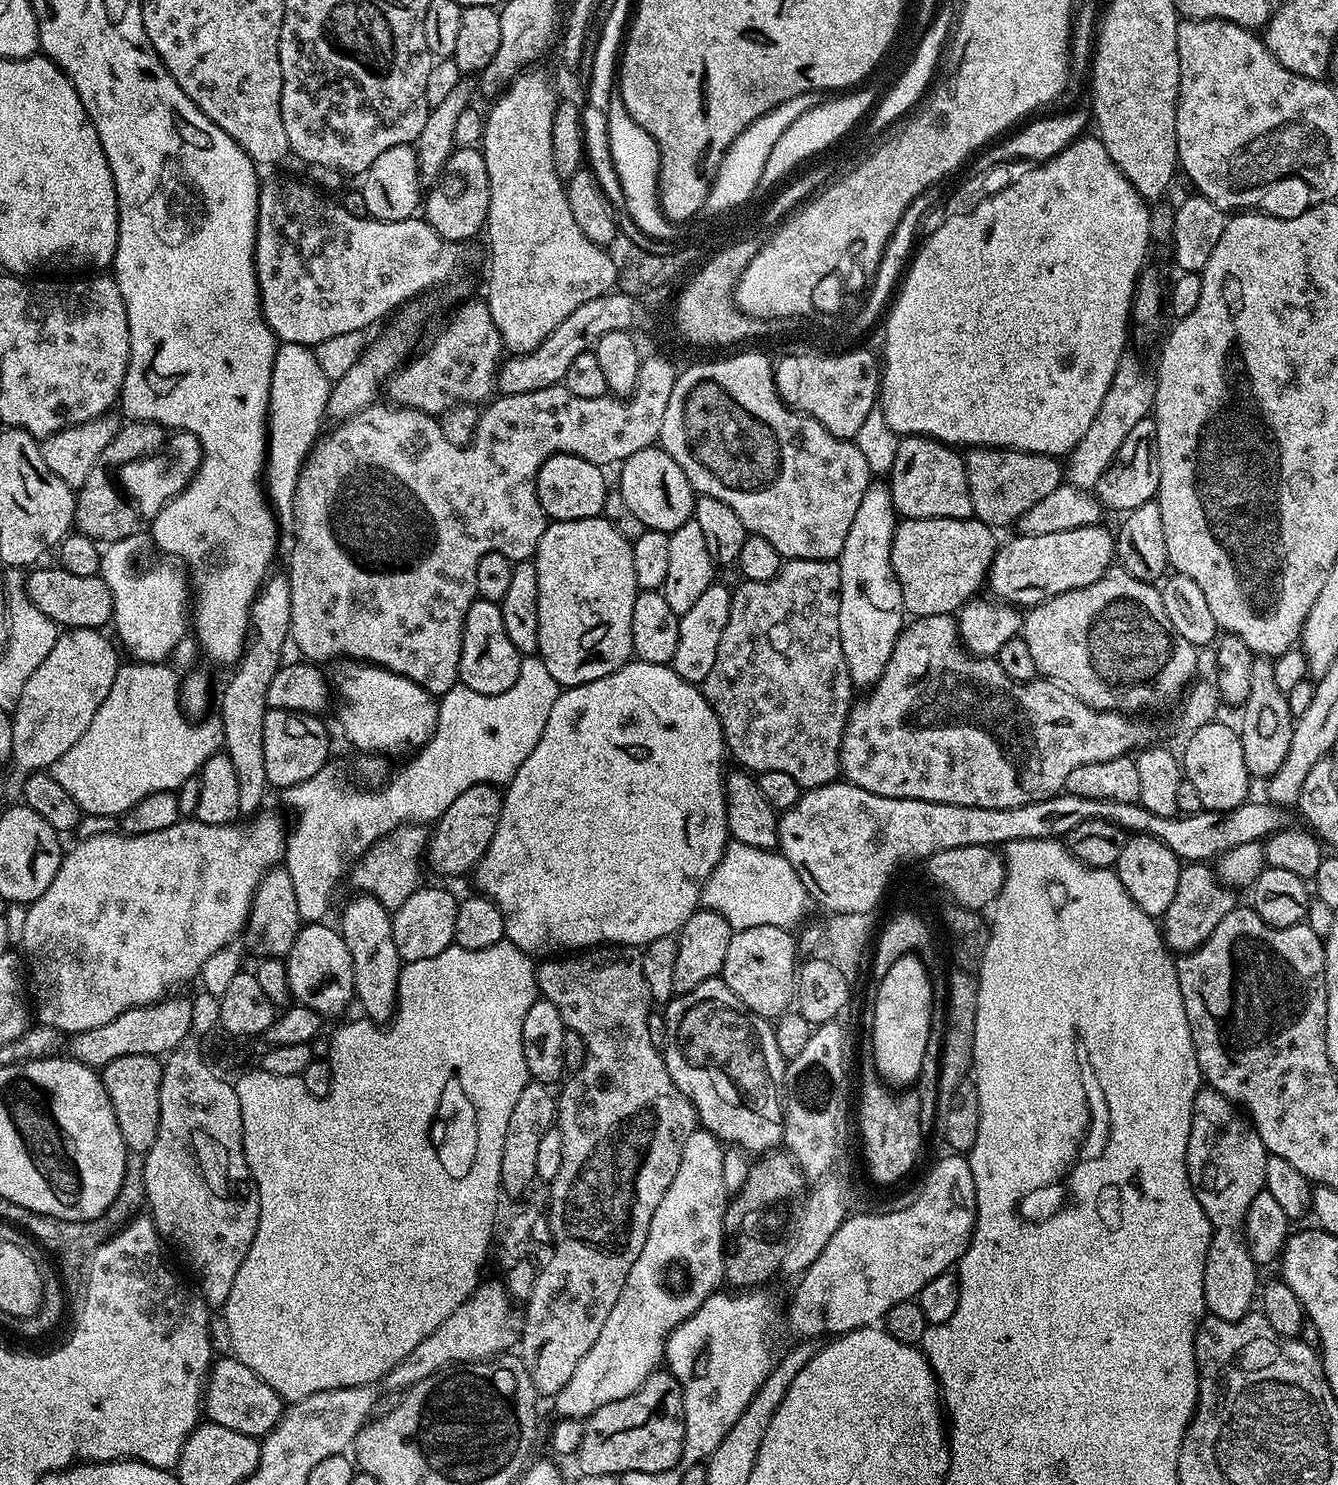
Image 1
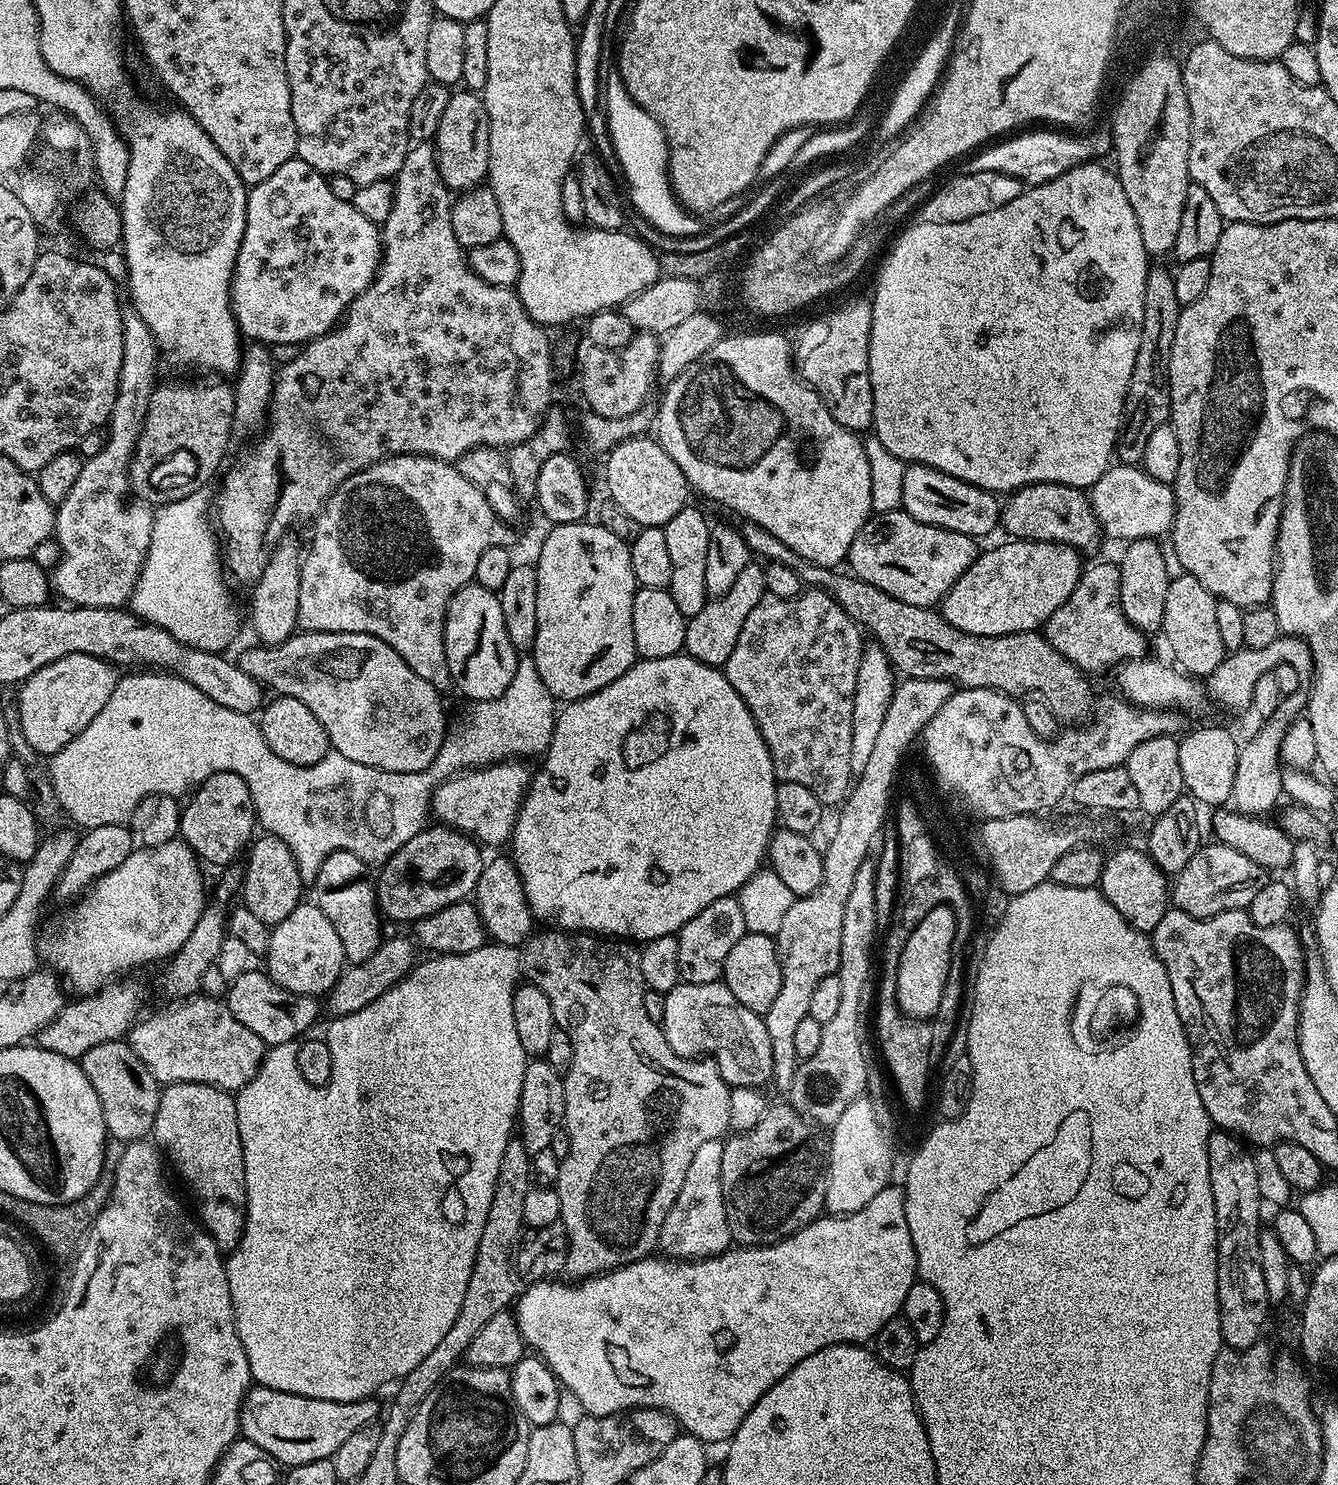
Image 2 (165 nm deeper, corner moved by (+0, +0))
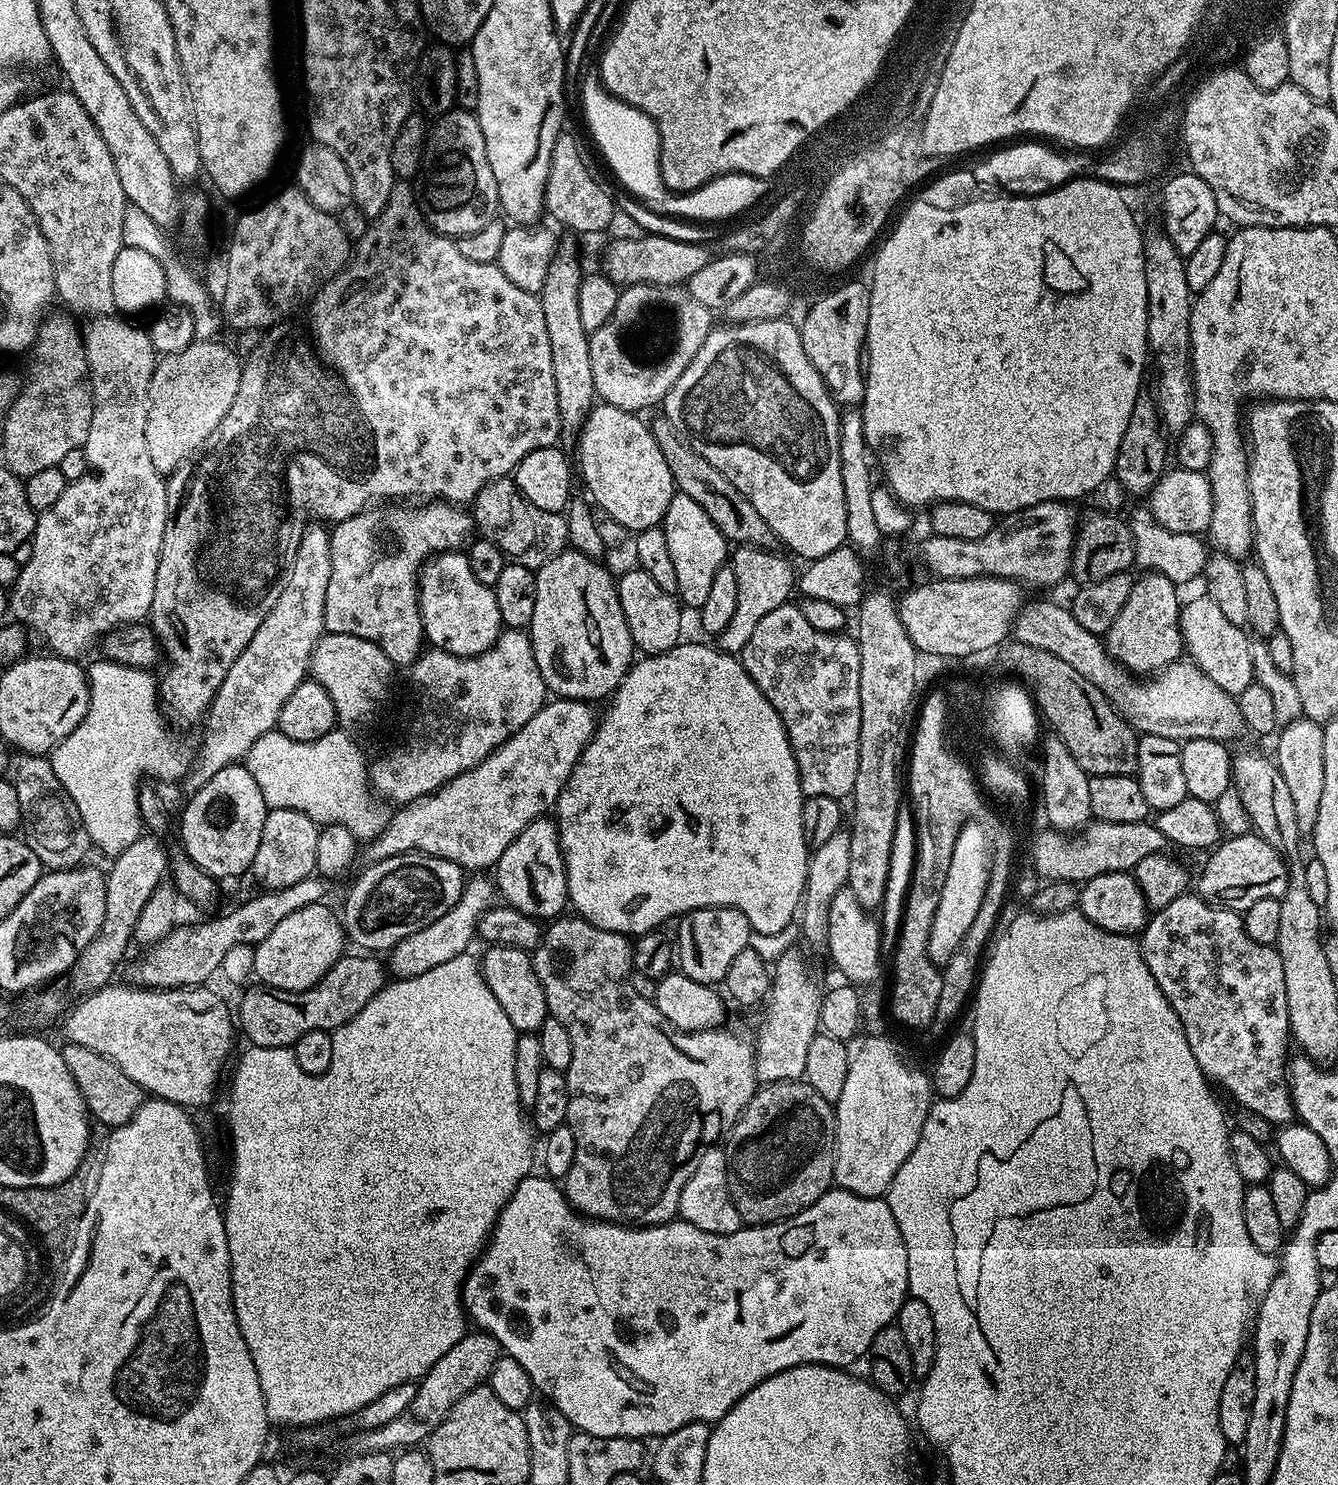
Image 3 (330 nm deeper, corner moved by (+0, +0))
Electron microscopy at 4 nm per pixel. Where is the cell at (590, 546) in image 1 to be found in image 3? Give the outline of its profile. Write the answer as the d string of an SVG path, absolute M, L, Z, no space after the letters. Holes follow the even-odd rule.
M565 550L535 569L534 618L530 639L534 662L538 662L538 670L542 670L544 684L553 697L585 702L597 702L603 696L604 699L611 697L634 663L630 626L626 626L626 618L622 614L616 580L604 566L599 560L586 558L586 554Z

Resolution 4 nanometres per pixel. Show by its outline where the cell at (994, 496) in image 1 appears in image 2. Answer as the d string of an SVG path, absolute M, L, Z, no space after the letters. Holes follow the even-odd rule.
M1038 482L1017 488L1003 501L999 527L1005 528L1009 537L1018 540L1055 542L1077 550L1094 547L1096 539L1102 536L1089 497L1081 489L1054 482Z

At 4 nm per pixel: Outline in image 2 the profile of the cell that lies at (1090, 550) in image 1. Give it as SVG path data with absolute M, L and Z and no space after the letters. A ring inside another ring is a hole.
M1015 538L1007 541L1009 544L1000 544L989 552L981 551L975 562L954 582L954 586L944 595L938 611L940 615L958 630L966 634L979 636L1001 636L1015 632L1035 632L1048 623L1050 614L1074 594L1074 586L1078 586L1082 563L1081 553L1075 548L1055 542L1042 542L1041 540L1018 540Z

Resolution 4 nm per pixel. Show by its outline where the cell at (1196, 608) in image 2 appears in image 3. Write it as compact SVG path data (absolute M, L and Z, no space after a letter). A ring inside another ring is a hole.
M1199 594L1180 609L1180 633L1184 647L1192 663L1198 665L1202 674L1222 686L1226 694L1236 697L1253 684L1254 662L1252 661L1252 640L1244 628L1234 626L1222 615L1222 610L1206 594Z

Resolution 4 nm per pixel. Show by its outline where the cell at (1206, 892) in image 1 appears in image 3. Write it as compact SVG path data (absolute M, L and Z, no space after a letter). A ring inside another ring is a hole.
M1249 834L1246 836L1230 836L1221 839L1215 848L1207 853L1208 861L1204 864L1204 869L1200 872L1200 877L1195 877L1195 891L1205 900L1207 904L1212 904L1215 908L1230 908L1241 914L1254 902L1262 902L1262 898L1274 898L1279 900L1281 894L1288 885L1288 866L1284 859L1280 857L1280 852L1270 846L1261 836Z

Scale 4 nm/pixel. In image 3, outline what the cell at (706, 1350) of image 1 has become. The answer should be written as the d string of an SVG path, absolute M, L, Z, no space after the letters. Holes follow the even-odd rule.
M529 1174L518 1182L514 1194L510 1194L492 1226L484 1251L468 1271L462 1293L464 1311L479 1331L492 1335L500 1343L503 1355L514 1358L514 1362L519 1362L526 1369L533 1389L545 1401L562 1410L573 1429L598 1438L663 1438L694 1422L712 1426L743 1396L750 1394L754 1386L766 1382L766 1378L782 1370L790 1370L799 1364L825 1364L831 1368L847 1369L852 1366L848 1364L867 1357L874 1334L895 1321L909 1295L906 1242L902 1242L902 1230L898 1230L898 1222L894 1222L894 1214L890 1214L887 1199L879 1196L859 1196L845 1188L833 1187L824 1192L818 1202L785 1220L741 1226L734 1234L710 1234L679 1218L673 1218L666 1224L647 1226L612 1224L608 1220L585 1218L568 1203L563 1187L555 1179L544 1174L536 1175Z

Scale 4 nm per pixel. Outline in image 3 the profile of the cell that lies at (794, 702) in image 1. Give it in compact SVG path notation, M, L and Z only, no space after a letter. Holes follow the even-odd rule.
M789 602L778 606L778 610L770 610L770 614L758 622L750 642L746 642L738 654L746 674L754 678L758 690L766 694L770 706L778 710L778 718L782 718L782 726L798 762L805 797L825 796L843 801L851 797L854 778L858 778L858 734L862 730L862 702L858 702L860 651L855 639L844 635L814 630L800 607Z

